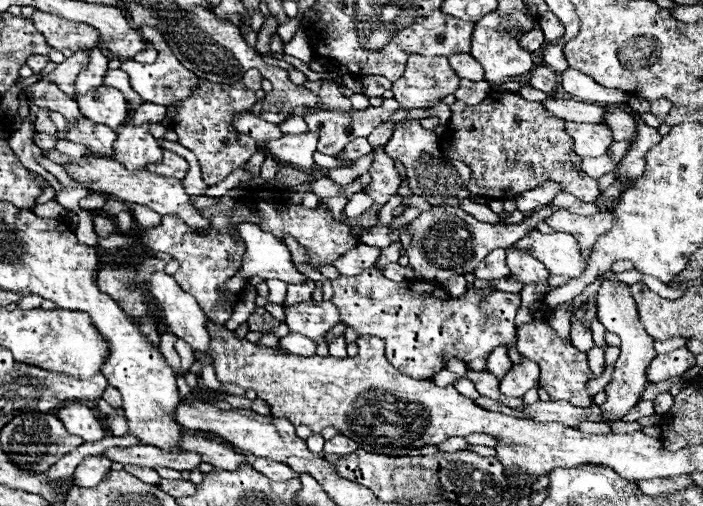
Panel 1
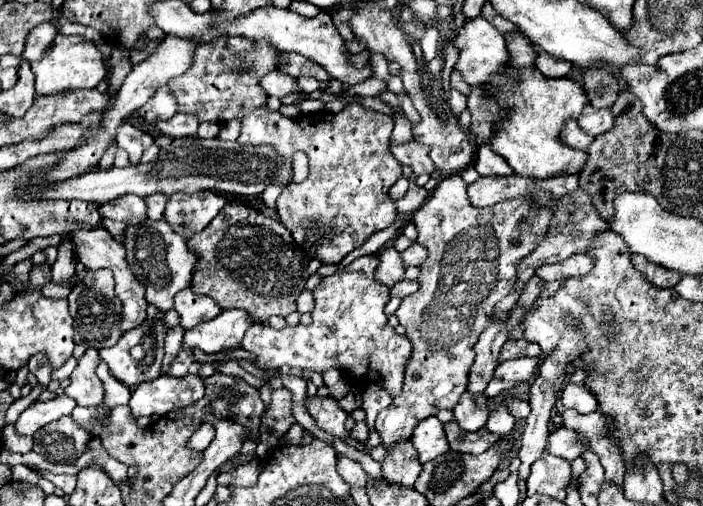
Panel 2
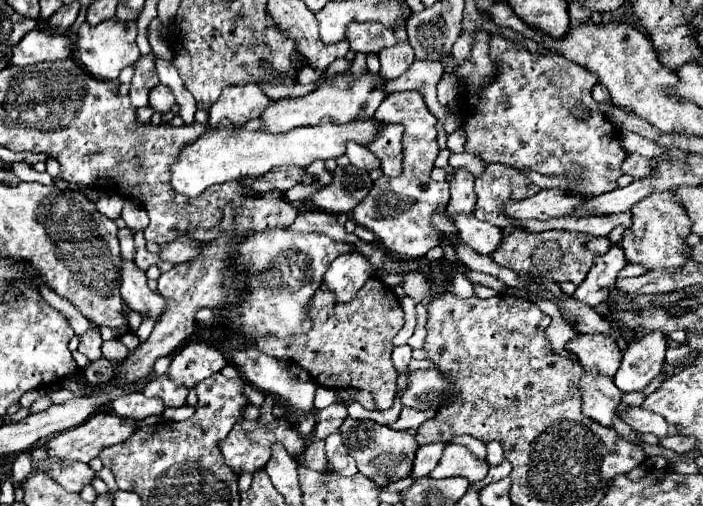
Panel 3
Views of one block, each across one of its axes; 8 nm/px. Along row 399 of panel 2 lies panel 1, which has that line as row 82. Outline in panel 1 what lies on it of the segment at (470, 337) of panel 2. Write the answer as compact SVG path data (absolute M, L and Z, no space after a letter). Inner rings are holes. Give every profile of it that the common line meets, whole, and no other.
M410 54L406 62L406 72L404 76L392 84L394 98L406 108L428 108L440 100L444 100L448 94L454 94L460 86L460 78L456 72L450 68L448 58L444 56L420 56L420 54Z

